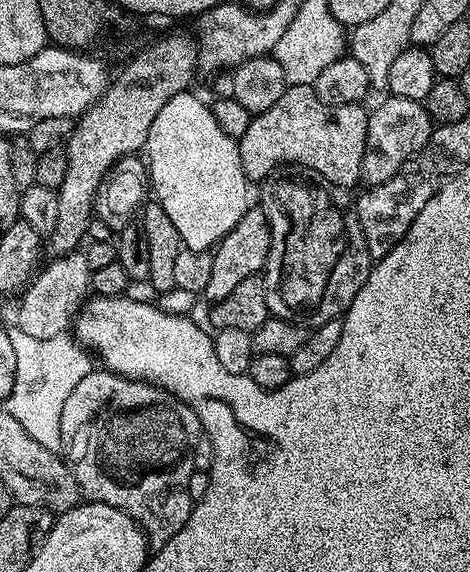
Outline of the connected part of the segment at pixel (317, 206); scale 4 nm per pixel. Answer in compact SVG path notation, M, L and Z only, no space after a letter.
M282 167L260 182L259 189L259 207L267 215L271 227L271 251L263 270L270 314L306 327L316 327L341 317L364 287L371 268L369 248L350 190L304 167Z

